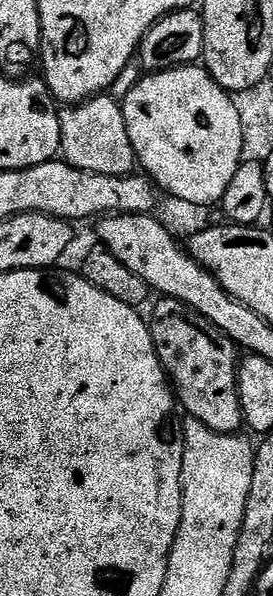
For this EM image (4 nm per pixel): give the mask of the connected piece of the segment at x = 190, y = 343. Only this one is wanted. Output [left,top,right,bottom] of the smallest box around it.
[150,297,244,434]

